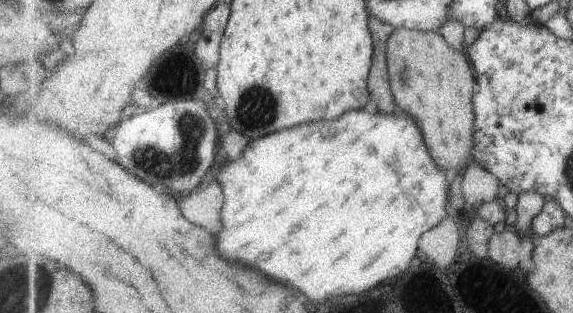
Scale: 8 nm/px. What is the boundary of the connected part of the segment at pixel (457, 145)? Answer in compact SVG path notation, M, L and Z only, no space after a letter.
M402 27L397 28L390 37L388 53L397 106L419 124L431 155L440 168L448 171L468 169L476 162L473 153L477 145L475 95L478 91L479 79L467 50L454 49L440 32Z

